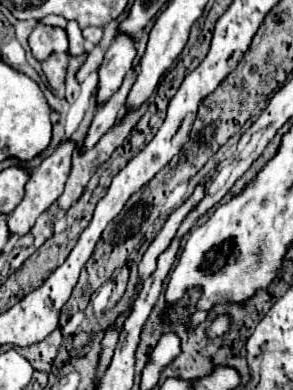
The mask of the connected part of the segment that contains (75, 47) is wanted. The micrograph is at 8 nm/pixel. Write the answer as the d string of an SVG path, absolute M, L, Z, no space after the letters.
M68 22L66 26L66 34L68 34L68 42L70 42L70 56L80 56L84 52L84 38L82 38L82 30L78 26L78 22Z

